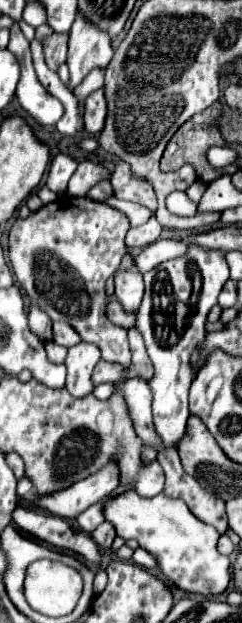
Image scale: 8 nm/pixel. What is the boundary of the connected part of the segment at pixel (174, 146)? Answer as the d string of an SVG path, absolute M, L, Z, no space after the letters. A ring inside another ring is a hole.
M214 102L214 104L212 104L210 108L206 108L202 114L192 116L186 124L182 124L182 126L178 128L178 132L176 132L176 134L172 136L172 140L168 142L168 146L166 146L166 150L164 150L164 156L162 156L162 160L160 160L162 172L172 172L172 170L182 168L184 164L190 164L190 166L194 166L198 178L200 178L204 184L210 184L212 180L218 178L218 172L214 172L212 166L210 166L208 160L206 160L206 150L208 150L210 146L222 146L222 144L224 144L218 128L216 128L216 120L218 120L218 116L220 116L220 108L222 108L220 102Z

